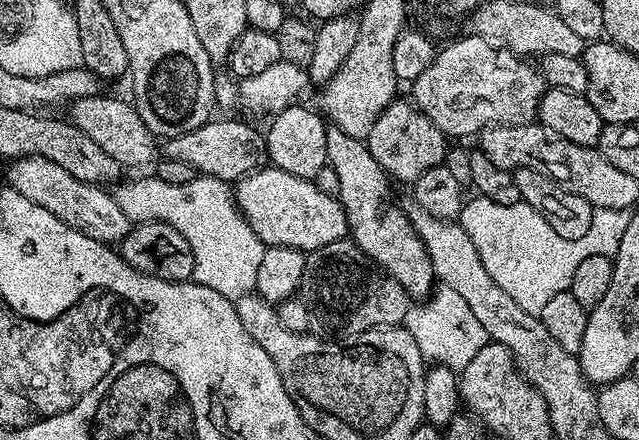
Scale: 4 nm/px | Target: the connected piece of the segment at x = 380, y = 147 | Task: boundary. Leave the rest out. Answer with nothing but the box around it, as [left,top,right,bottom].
[368,100,448,184]

